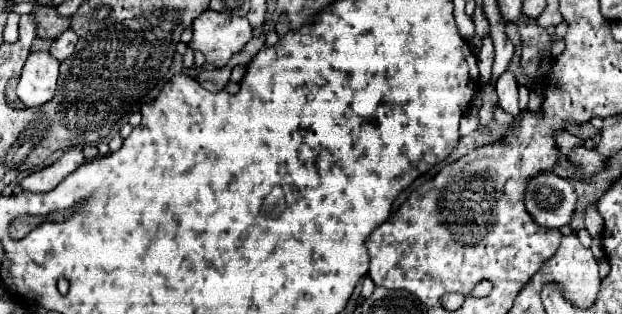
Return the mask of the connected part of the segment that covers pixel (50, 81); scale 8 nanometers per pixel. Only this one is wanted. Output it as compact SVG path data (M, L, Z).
M35 51L27 57L19 77L17 97L25 107L39 107L53 99L59 77L59 61L51 53Z

